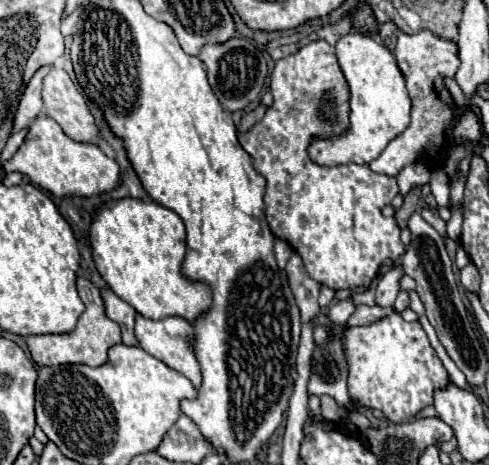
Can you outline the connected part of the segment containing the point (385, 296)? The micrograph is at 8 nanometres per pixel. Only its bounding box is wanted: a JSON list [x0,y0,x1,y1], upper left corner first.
[376,264,404,308]

